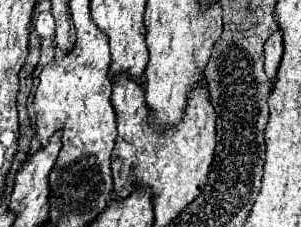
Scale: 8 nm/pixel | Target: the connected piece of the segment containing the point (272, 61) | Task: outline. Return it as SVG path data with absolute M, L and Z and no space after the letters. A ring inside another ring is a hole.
M277 30L265 42L265 72L267 72L267 76L269 76L271 82L277 76L281 54L283 54L283 40L281 40L281 30Z

